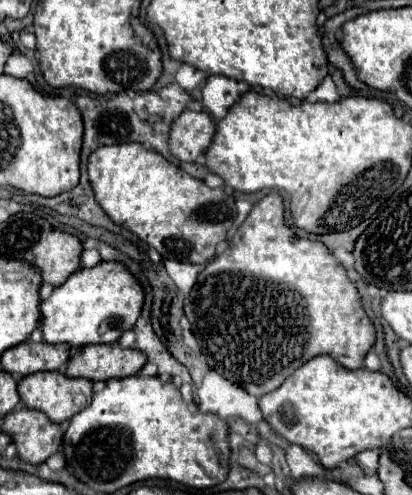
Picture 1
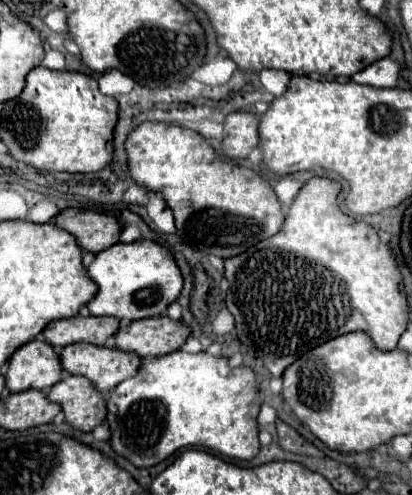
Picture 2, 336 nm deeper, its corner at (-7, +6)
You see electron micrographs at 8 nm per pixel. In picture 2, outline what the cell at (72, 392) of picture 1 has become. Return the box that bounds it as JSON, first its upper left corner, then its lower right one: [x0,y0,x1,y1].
[59,342,141,394]

